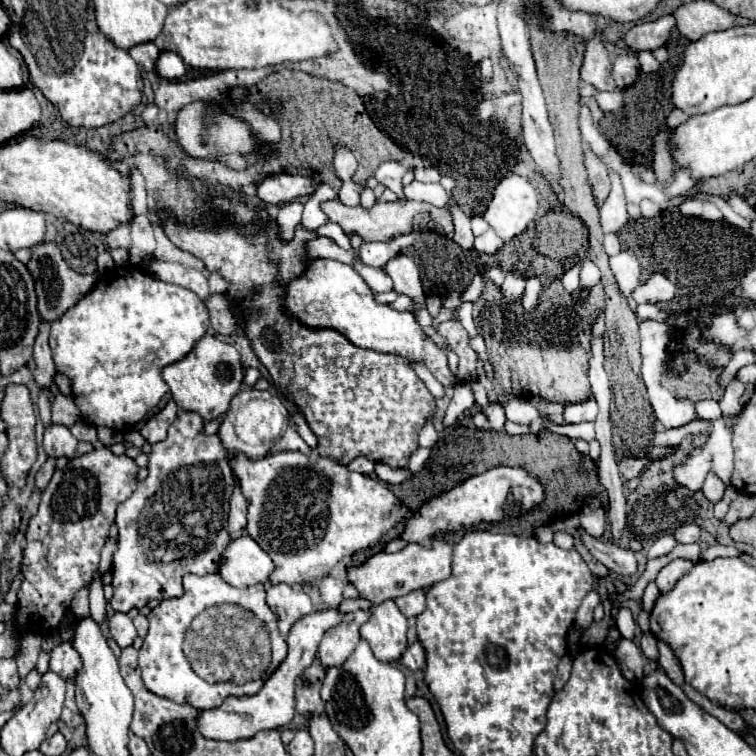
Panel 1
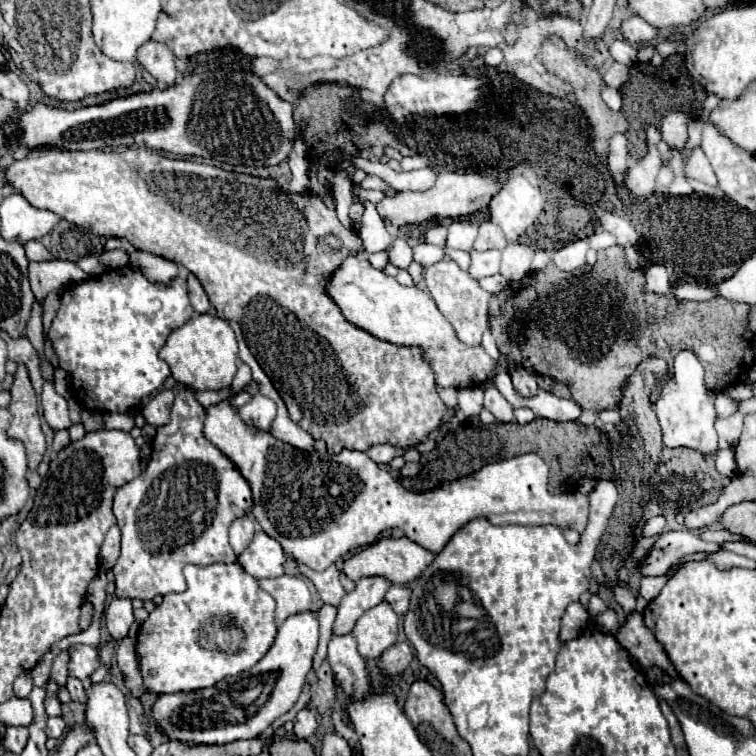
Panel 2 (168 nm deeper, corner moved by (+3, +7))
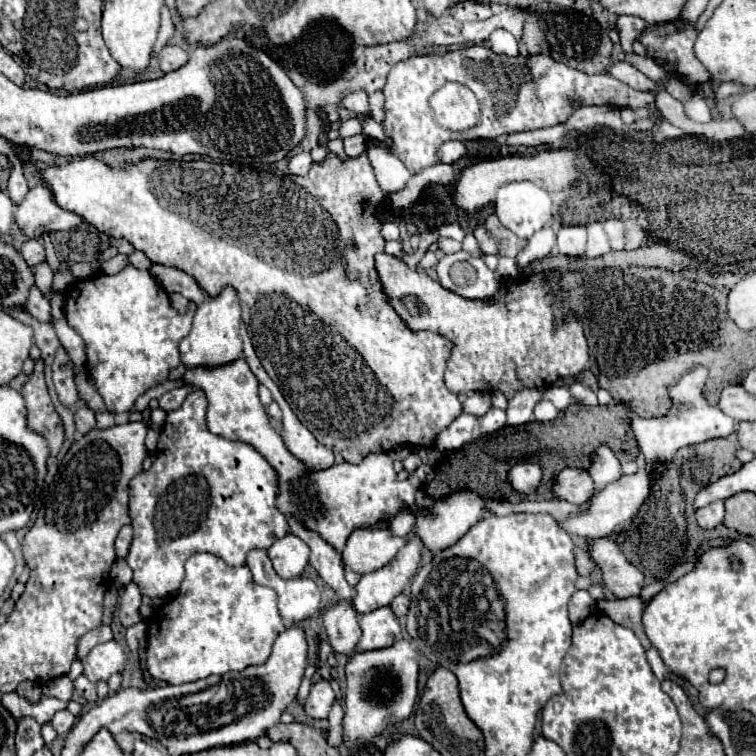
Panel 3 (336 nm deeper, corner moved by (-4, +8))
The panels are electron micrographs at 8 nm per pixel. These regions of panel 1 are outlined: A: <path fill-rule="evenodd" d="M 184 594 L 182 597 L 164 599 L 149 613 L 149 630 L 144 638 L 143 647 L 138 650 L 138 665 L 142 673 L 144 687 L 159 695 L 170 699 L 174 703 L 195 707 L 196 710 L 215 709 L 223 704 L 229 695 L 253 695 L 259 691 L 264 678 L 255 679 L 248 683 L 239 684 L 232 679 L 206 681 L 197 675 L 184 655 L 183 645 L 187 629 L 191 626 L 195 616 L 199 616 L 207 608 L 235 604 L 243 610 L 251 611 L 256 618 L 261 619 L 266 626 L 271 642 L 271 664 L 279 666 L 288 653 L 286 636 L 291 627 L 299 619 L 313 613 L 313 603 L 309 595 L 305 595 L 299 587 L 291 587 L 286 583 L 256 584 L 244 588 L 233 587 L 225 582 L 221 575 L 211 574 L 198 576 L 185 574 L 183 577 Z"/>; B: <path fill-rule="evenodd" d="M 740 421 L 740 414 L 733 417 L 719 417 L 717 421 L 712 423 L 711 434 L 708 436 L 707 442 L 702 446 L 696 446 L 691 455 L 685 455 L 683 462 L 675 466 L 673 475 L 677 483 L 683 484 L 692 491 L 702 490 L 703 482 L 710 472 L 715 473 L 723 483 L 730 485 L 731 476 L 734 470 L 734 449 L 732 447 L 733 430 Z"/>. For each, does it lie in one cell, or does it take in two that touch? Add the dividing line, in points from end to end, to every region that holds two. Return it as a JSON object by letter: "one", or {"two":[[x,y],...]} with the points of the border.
{"A":{"two":[[266,585],[266,604],[277,618],[278,630],[285,636]]},"B":"one"}

